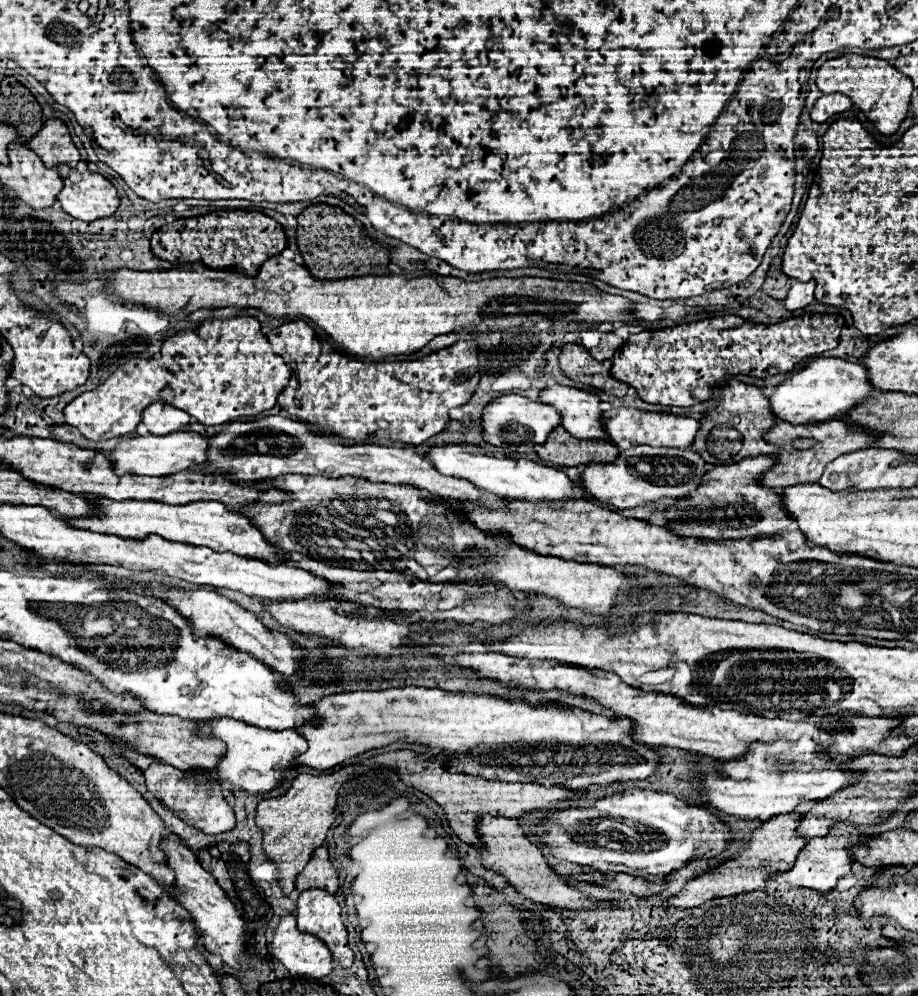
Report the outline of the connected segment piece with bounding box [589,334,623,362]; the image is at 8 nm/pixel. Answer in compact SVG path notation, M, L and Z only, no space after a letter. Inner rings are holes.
M605 334L605 336L601 338L599 346L591 348L589 352L591 352L591 356L593 356L595 360L603 362L603 360L607 360L607 358L613 358L615 350L617 350L621 344L623 344L623 340L621 340L621 338L617 338L615 334Z

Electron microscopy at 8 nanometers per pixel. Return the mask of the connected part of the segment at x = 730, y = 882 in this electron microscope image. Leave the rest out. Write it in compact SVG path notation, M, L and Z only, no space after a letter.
M793 810L789 814L783 816L775 816L767 822L761 824L759 830L751 832L753 838L749 840L747 848L743 850L741 856L721 864L719 868L715 868L709 874L703 874L691 882L685 884L685 888L681 890L679 896L671 898L669 904L675 908L695 908L701 906L707 900L713 898L721 898L721 896L737 896L737 894L747 894L747 892L755 892L755 890L767 890L767 882L775 872L785 872L791 870L795 866L795 860L799 856L799 852L805 848L807 838L797 834L797 826L799 826L799 818L803 818L805 814L799 810Z

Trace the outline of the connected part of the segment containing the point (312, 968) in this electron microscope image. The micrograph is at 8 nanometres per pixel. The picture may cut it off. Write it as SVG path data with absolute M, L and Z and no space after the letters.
M283 910L273 938L273 956L293 974L323 978L333 970L333 956L317 936L299 932L295 914Z

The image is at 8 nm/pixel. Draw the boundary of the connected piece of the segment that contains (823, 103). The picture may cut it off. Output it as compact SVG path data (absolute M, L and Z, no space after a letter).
M827 94L827 96L821 96L815 106L811 108L809 116L813 122L827 122L829 118L841 114L841 112L847 112L851 110L851 100L847 96L841 96L841 94Z

